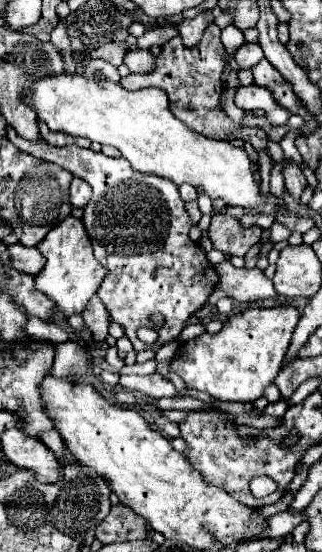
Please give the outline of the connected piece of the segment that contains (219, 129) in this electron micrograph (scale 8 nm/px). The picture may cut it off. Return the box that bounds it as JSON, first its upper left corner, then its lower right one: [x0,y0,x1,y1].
[121,23,267,149]

